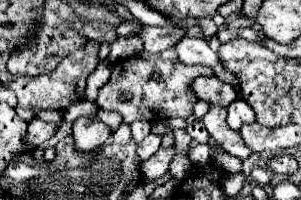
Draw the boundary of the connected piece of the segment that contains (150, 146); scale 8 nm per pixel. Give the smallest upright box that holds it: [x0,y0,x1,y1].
[138,133,162,161]

